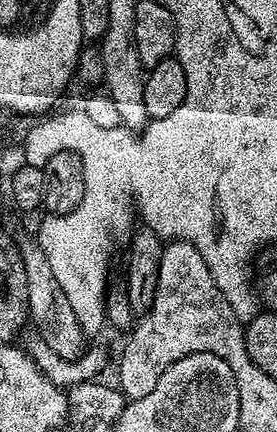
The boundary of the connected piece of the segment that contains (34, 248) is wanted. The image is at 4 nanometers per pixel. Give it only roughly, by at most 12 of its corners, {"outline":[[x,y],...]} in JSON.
{"outline":[[32,236],[19,241],[36,336],[65,360],[87,334]]}

